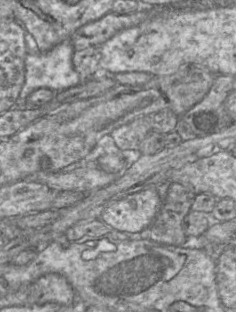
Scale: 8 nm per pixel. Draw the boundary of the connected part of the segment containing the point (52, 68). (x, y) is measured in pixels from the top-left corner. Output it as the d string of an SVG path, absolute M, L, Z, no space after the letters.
M67 38L49 51L27 53L25 80L16 106L25 106L26 98L38 88L58 92L83 83L85 80L72 64L74 51L71 40Z

